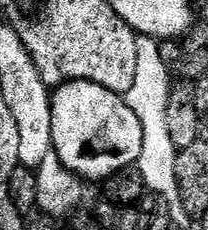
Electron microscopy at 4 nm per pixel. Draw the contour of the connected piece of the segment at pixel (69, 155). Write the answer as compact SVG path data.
M79 80L64 82L52 91L53 107L51 108L51 136L53 137L53 153L57 154L61 163L73 174L90 183L100 183L110 178L115 172L128 170L136 163L143 152L143 124L139 116L125 102L124 97L94 82Z

